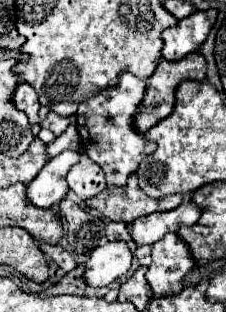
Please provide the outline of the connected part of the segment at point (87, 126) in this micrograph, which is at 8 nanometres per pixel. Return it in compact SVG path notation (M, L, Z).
M125 73L121 75L117 87L105 89L79 105L75 117L83 151L89 155L91 161L95 161L103 169L107 185L127 185L127 177L137 171L143 157L155 151L155 143L145 141L143 135L133 131L133 111L137 111L137 103L141 103L143 95L145 81Z

